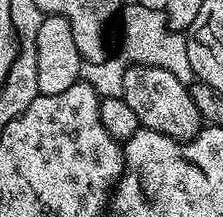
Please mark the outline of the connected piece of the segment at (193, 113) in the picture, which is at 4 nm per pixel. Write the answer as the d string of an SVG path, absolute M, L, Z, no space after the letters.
M160 67L128 68L123 97L126 104L130 104L130 109L138 115L143 129L162 132L162 136L170 136L180 142L196 137L202 129L202 119L192 99L191 89Z

